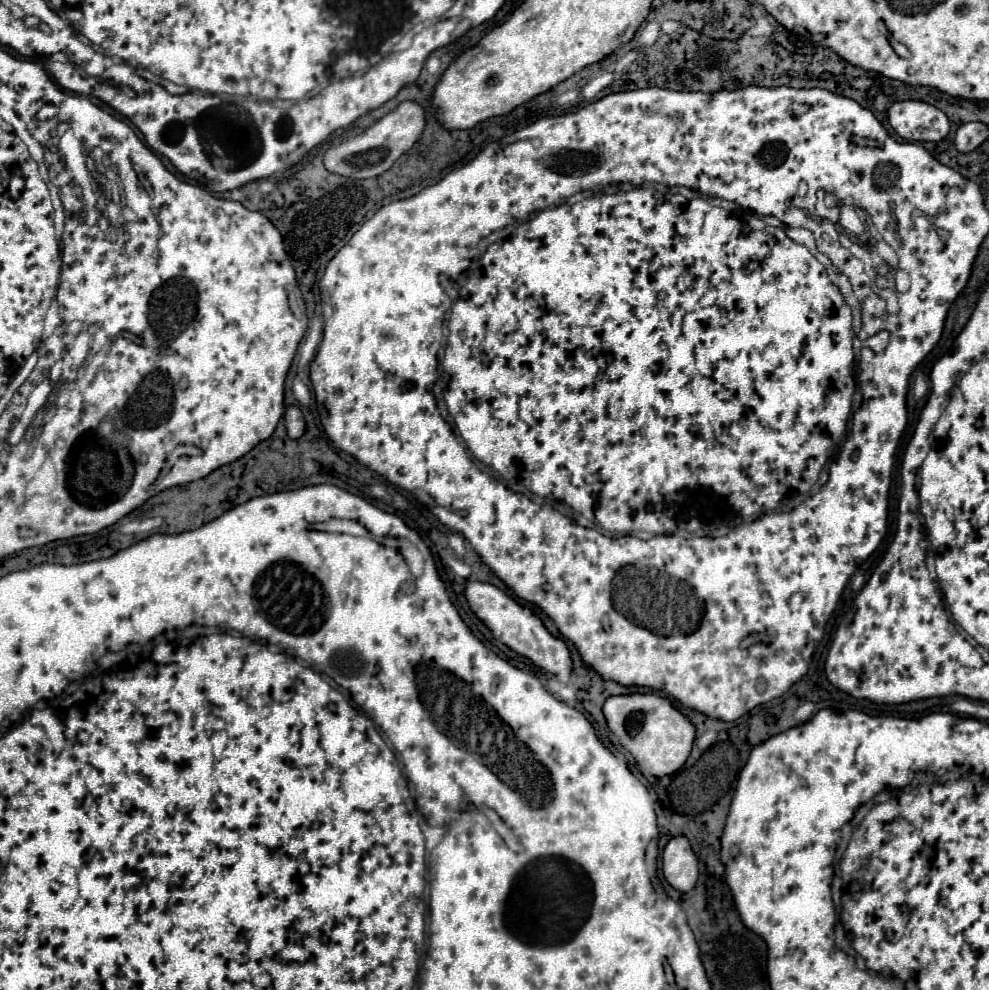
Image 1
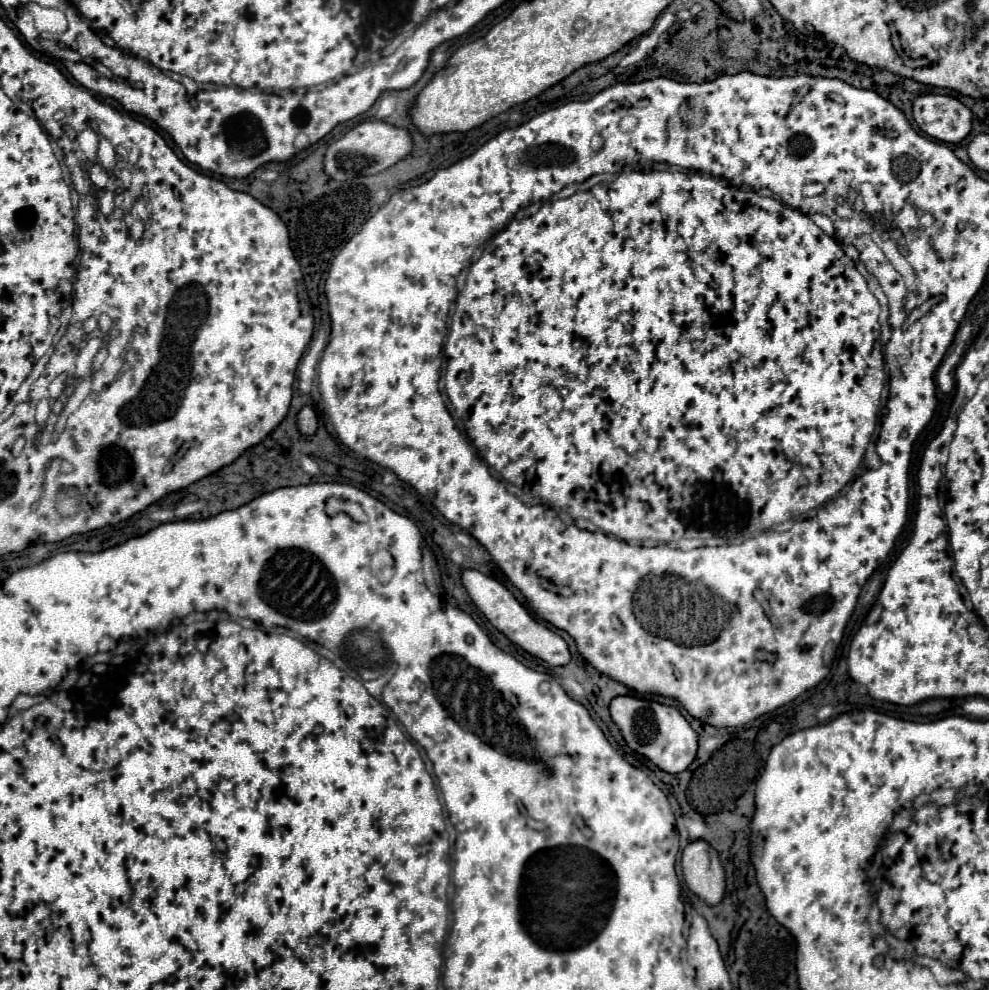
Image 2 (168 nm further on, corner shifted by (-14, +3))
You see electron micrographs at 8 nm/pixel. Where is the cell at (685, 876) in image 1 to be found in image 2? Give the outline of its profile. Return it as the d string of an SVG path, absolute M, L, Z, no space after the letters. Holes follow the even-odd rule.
M695 840L681 854L681 868L687 888L709 906L719 904L725 888L725 872L715 848L705 840Z

